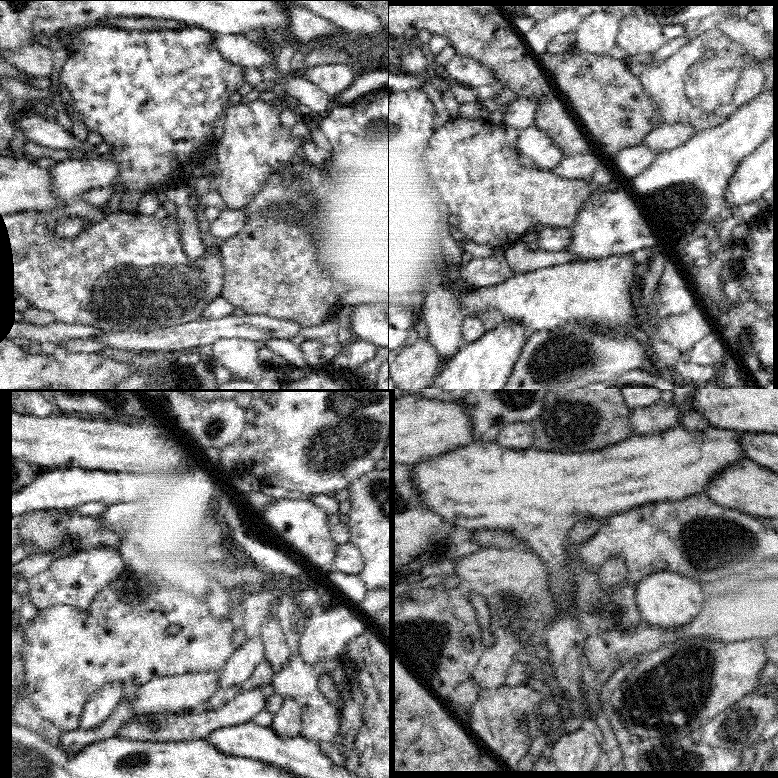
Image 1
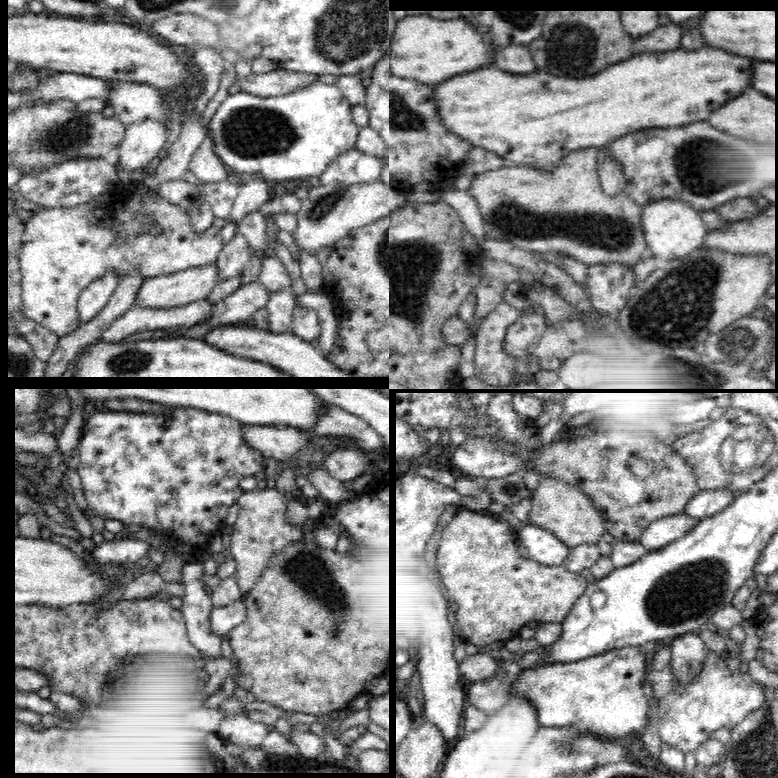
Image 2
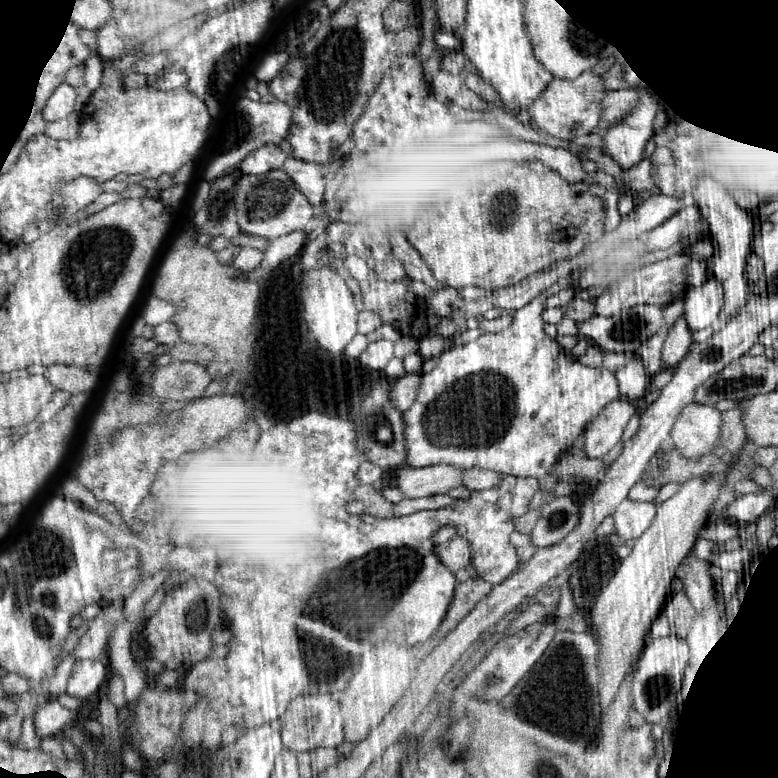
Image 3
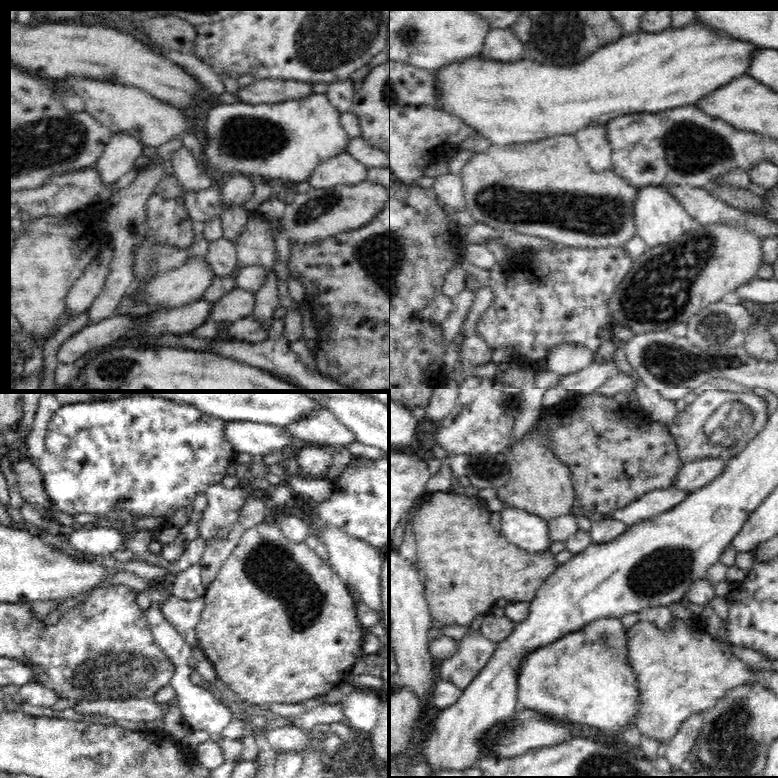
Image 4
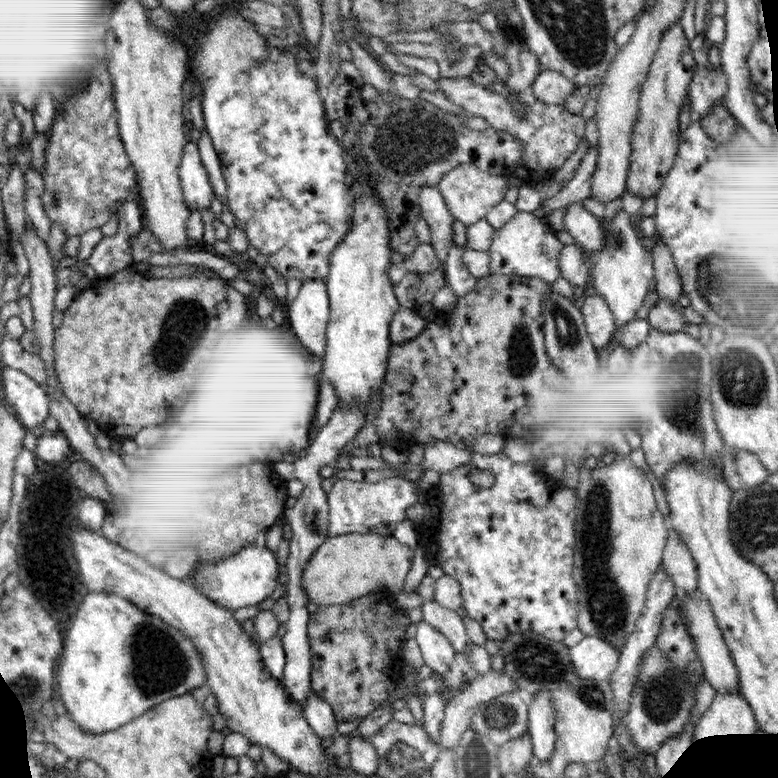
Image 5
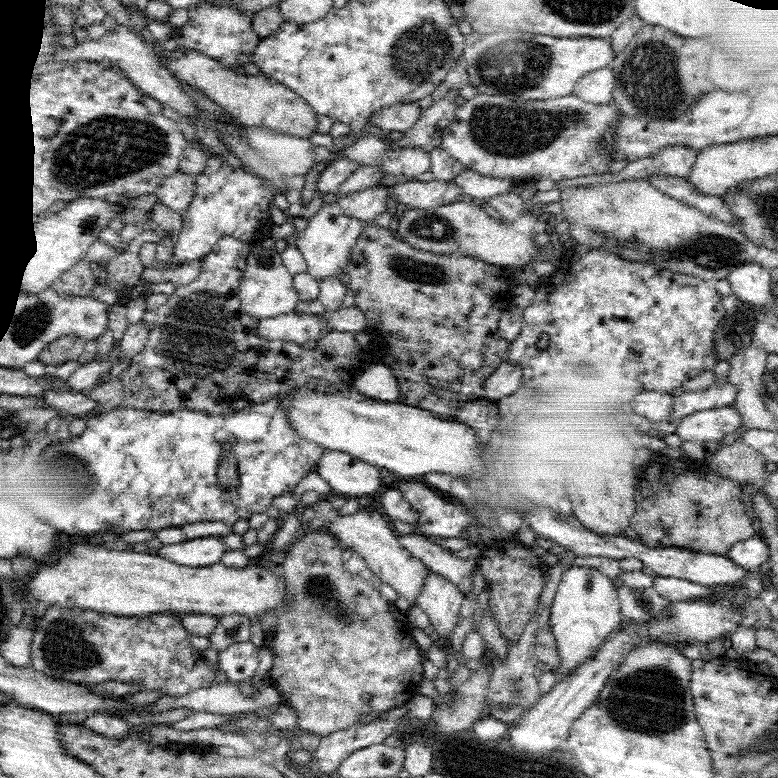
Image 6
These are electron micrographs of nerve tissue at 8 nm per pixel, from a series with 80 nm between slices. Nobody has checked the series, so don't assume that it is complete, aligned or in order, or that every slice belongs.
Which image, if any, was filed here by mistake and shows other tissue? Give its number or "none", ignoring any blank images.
3

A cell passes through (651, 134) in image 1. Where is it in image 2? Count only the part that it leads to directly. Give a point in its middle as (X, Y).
(708, 503)

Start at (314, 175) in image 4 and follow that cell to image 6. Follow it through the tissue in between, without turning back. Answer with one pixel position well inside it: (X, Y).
(414, 195)

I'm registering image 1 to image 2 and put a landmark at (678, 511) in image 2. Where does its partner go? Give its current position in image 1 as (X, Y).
(649, 139)

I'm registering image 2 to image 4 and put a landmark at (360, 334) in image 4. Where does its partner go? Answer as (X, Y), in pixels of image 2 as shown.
(377, 326)

